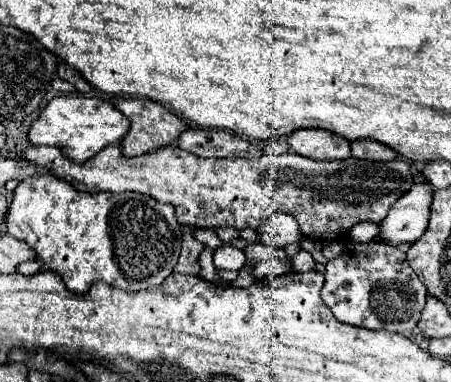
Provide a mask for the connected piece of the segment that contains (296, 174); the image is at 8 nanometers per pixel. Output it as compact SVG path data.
M121 143L107 145L103 151L99 151L91 161L79 165L63 157L59 147L29 147L23 155L25 159L53 169L53 173L59 179L65 179L79 191L111 191L111 193L123 193L123 191L137 191L155 197L161 203L171 203L175 207L177 221L181 225L193 225L193 227L205 227L205 229L217 229L217 227L235 227L235 229L245 229L253 227L259 229L271 213L283 211L291 213L301 227L303 235L329 241L337 239L357 223L371 221L379 223L385 219L387 211L391 205L405 195L411 185L411 173L407 173L409 165L401 159L395 161L363 161L363 159L343 159L343 161L313 161L307 157L301 157L297 153L283 153L283 155L261 155L259 159L223 159L223 157L213 157L213 159L203 159L193 153L187 153L179 147L167 145L161 147L159 151L151 151L147 155L139 157L123 157L121 153Z

